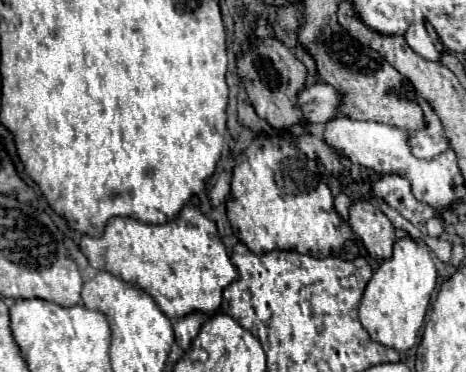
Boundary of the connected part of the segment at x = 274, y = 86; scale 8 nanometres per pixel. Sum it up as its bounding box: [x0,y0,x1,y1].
[238,21,306,131]

